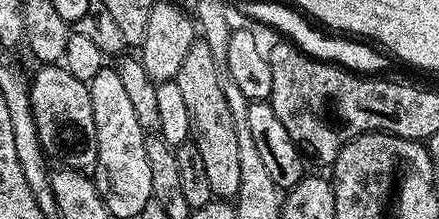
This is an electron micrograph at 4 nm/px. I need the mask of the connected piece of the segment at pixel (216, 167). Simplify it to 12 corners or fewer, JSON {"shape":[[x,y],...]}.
{"shape":[[202,39],[175,75],[212,193],[241,186],[237,130]]}

